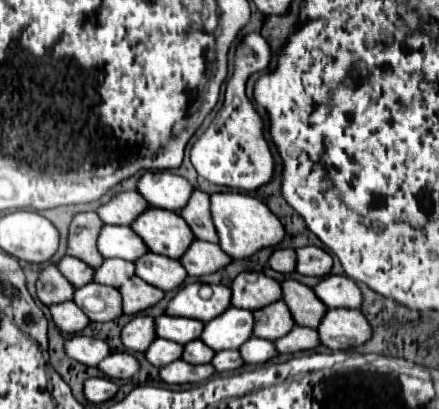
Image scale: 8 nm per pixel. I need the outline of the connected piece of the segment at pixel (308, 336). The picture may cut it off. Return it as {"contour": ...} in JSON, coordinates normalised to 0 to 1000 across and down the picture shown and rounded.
{"contour":[[[667,797],[667,807],[640,826],[631,826],[622,841],[631,861],[640,866],[667,866],[686,856],[708,856],[727,841],[722,807],[713,802],[690,802],[690,797]]]}

